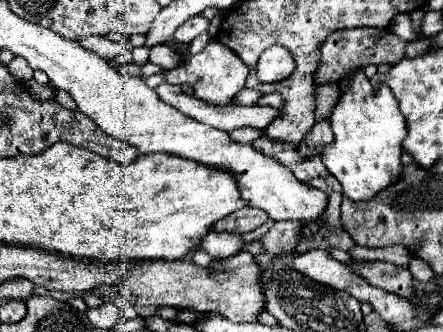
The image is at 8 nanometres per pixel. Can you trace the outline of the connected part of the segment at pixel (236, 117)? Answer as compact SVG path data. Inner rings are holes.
M166 81L160 83L160 87L156 87L156 93L160 93L160 99L164 103L176 107L184 115L188 115L188 117L192 117L192 119L196 119L204 125L228 131L228 133L232 129L238 129L238 127L266 129L280 115L280 109L268 107L268 105L250 105L250 107L206 105L200 99L196 99L192 95L186 95L180 85L170 85Z

